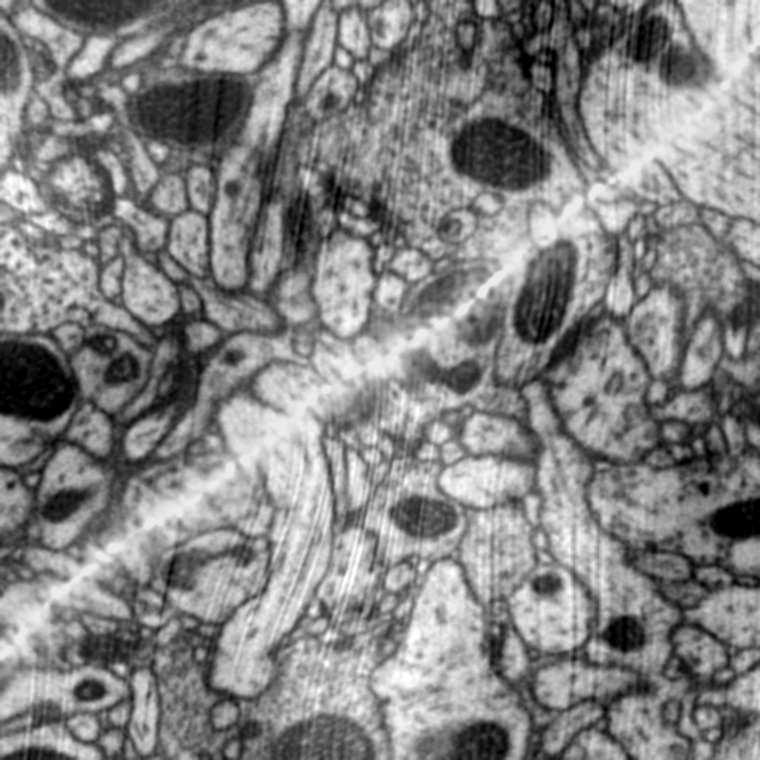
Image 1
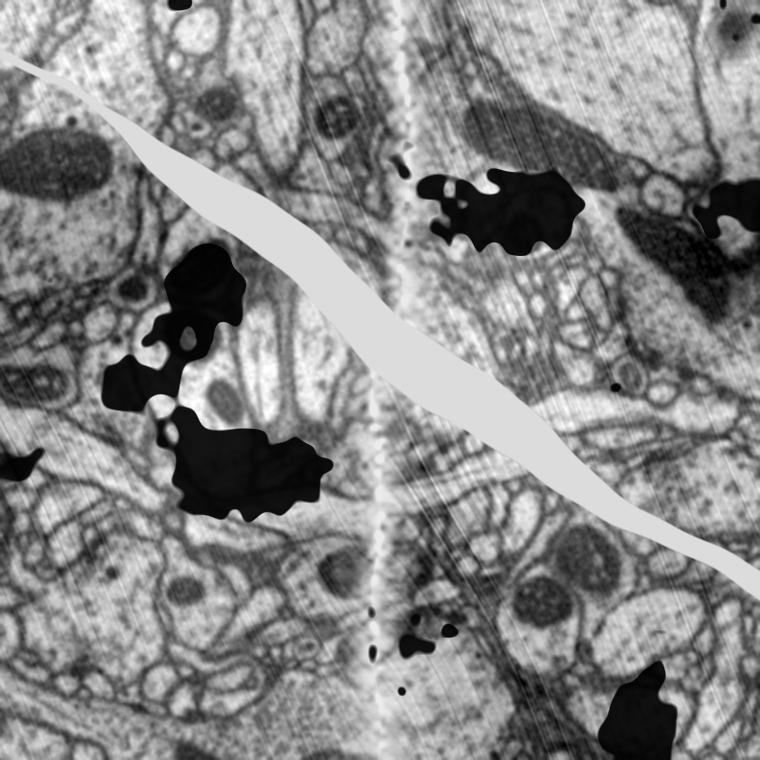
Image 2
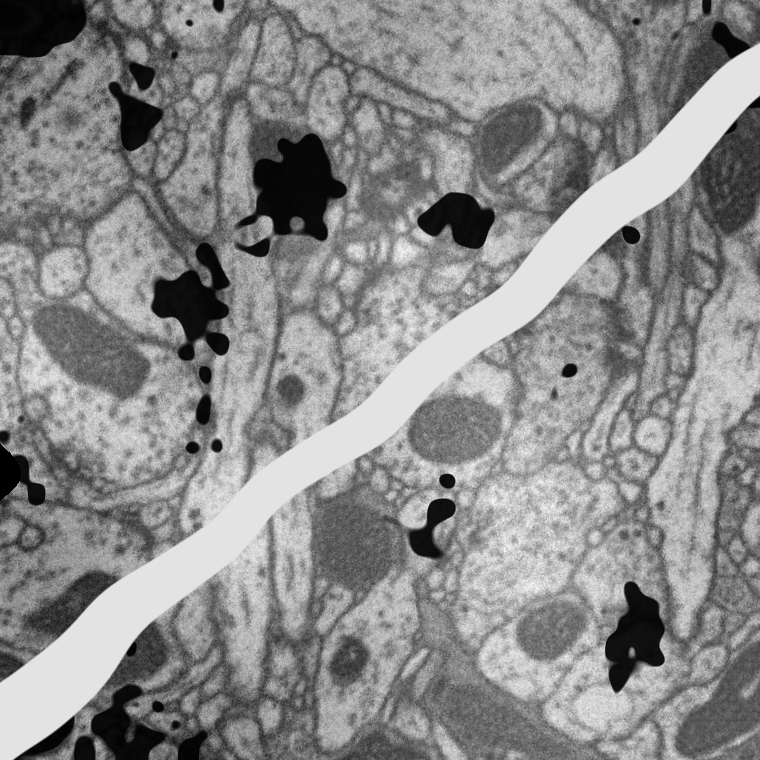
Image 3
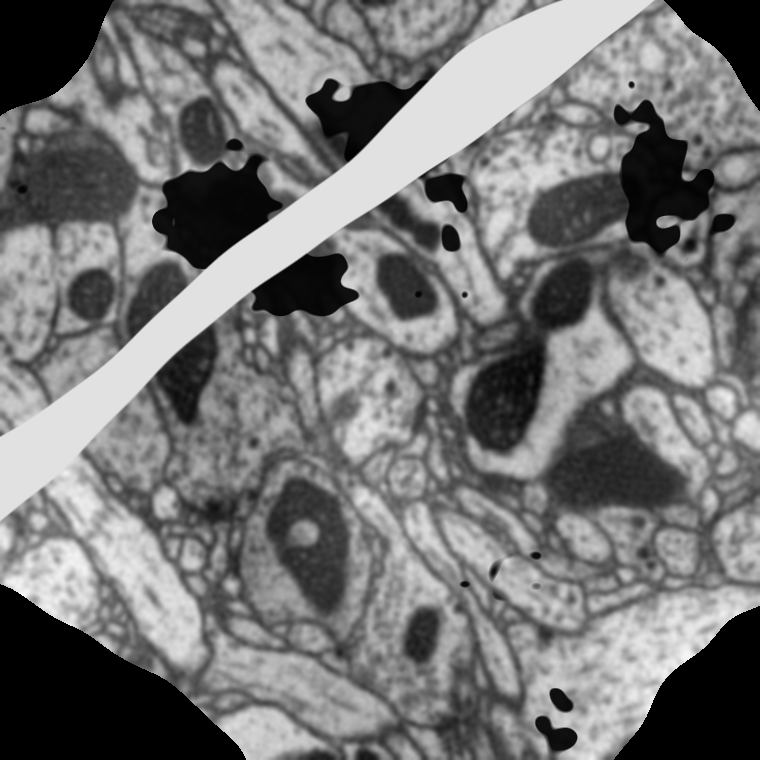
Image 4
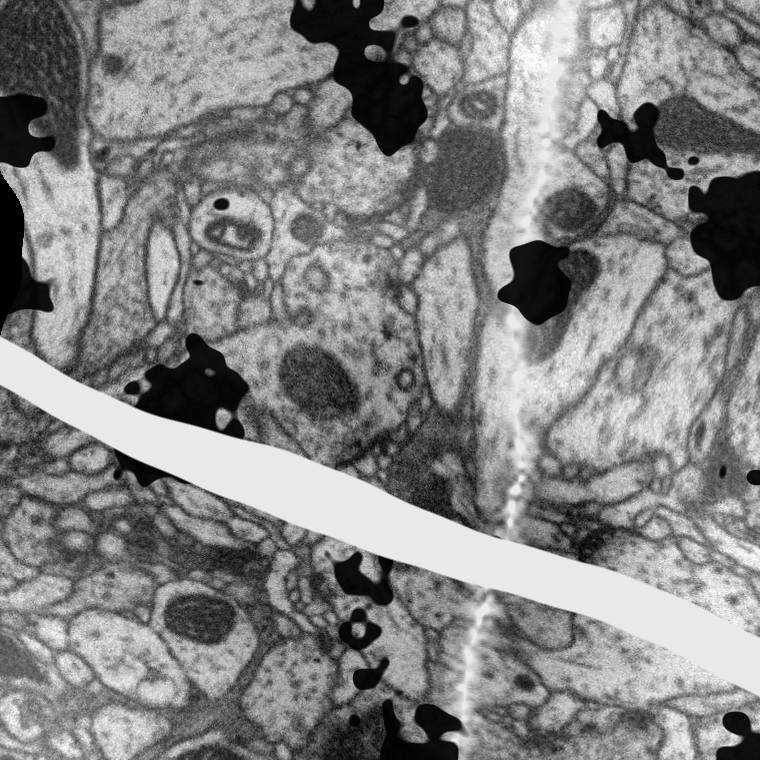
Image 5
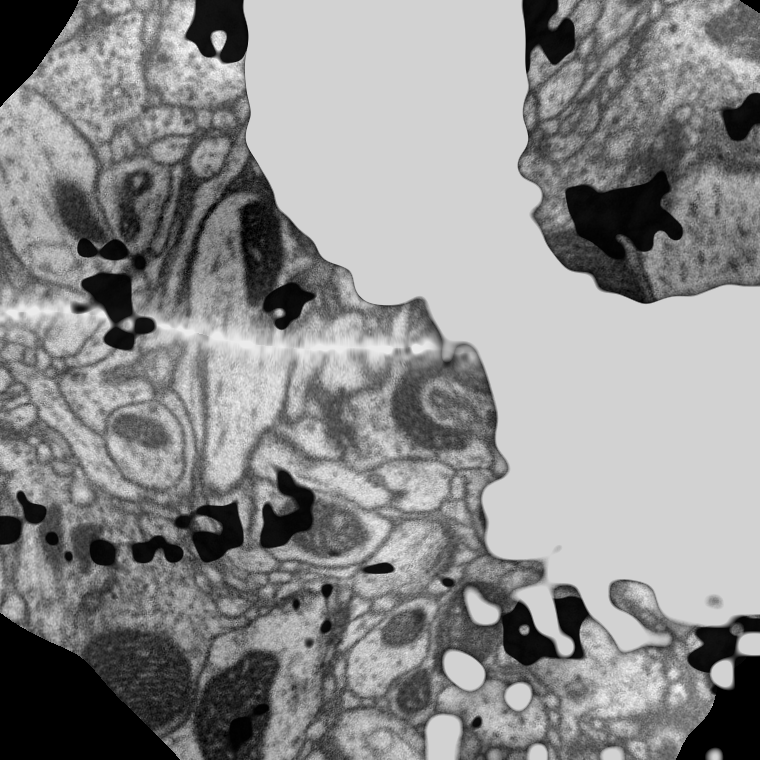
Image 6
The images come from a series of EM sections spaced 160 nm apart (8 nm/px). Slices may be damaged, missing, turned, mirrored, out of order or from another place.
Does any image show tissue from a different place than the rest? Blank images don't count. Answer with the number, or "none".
none

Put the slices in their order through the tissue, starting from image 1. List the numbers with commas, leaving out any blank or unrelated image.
1, 6, 2, 5, 3, 4

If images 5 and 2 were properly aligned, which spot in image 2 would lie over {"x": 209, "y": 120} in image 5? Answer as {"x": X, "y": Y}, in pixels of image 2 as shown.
{"x": 563, "y": 125}

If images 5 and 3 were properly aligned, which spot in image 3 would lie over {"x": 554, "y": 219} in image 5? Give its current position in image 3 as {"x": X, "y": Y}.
{"x": 212, "y": 226}

